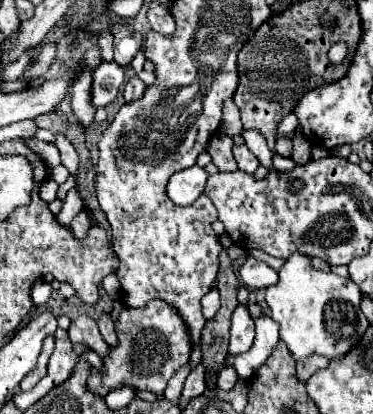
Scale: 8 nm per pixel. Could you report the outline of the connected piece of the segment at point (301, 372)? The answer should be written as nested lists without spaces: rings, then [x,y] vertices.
[[[310,356],[310,358],[306,358],[306,360],[302,360],[302,362],[296,362],[296,370],[298,370],[298,378],[300,378],[300,382],[308,382],[308,378],[316,372],[316,370],[322,370],[322,368],[326,368],[328,366],[328,358],[322,358],[322,356]]]

